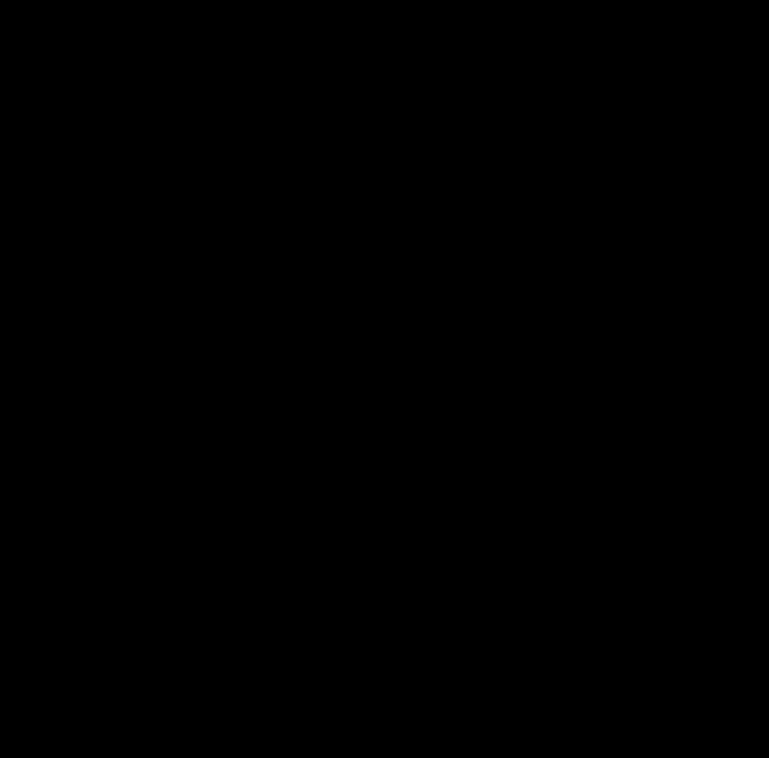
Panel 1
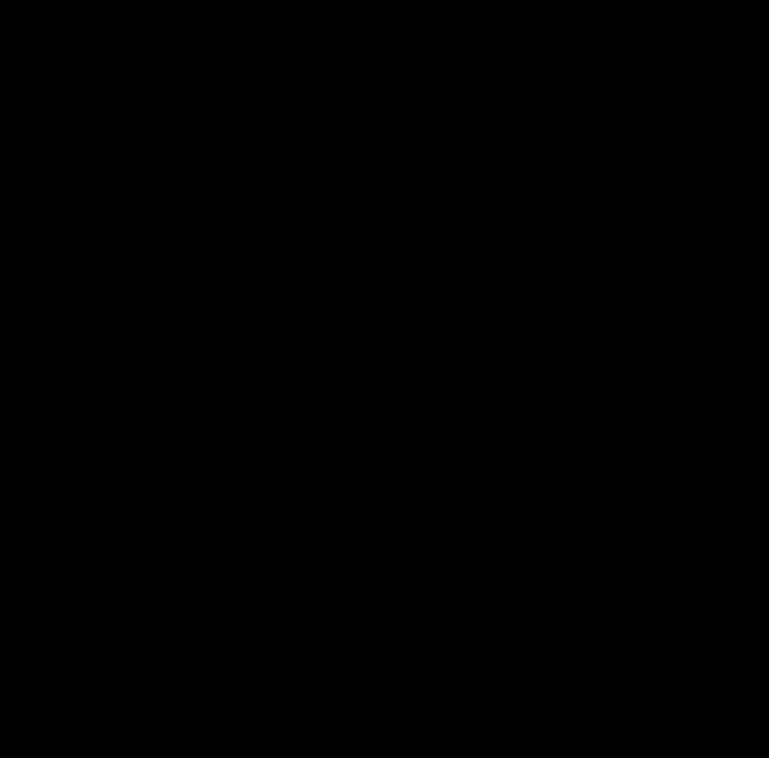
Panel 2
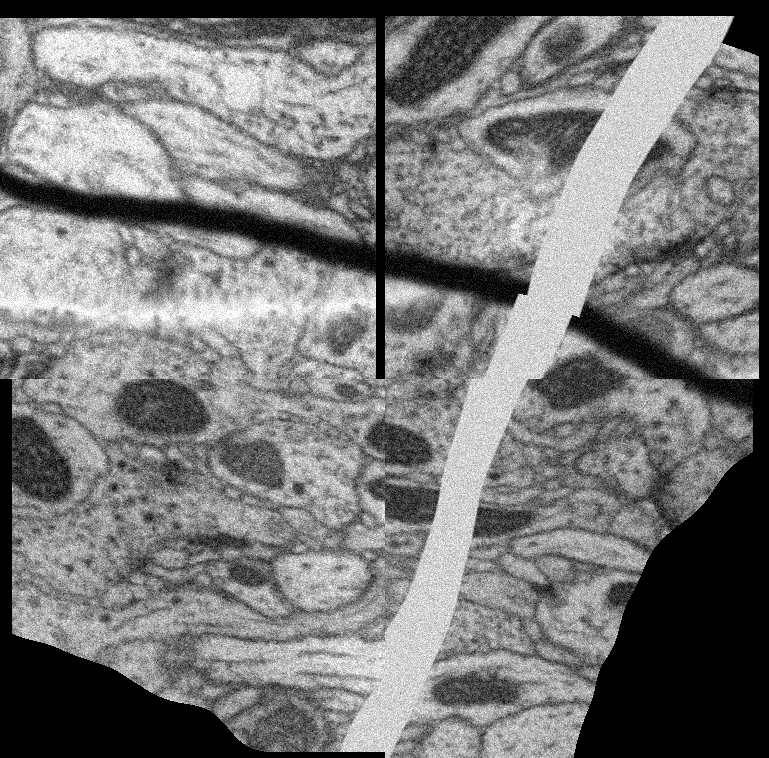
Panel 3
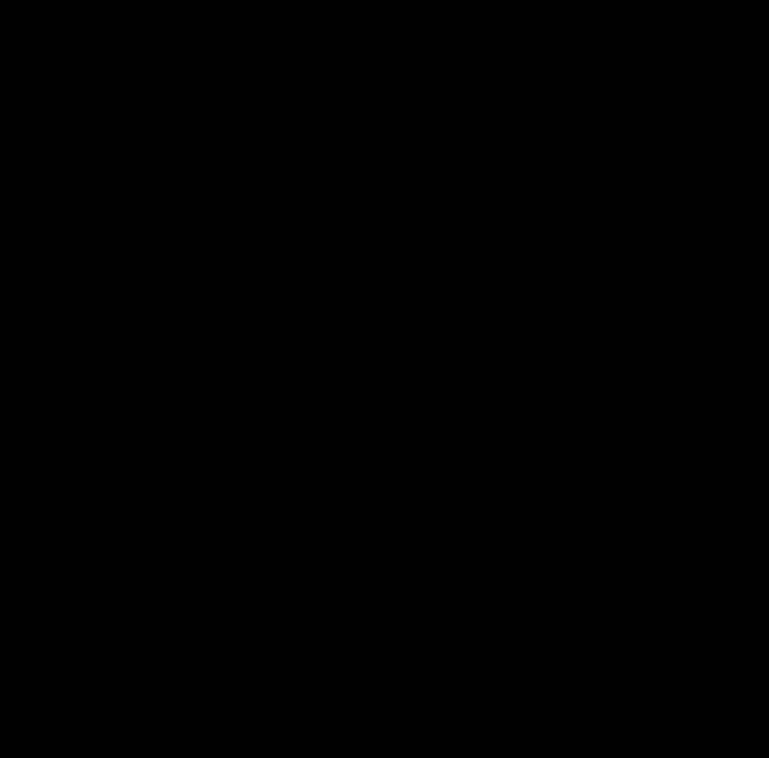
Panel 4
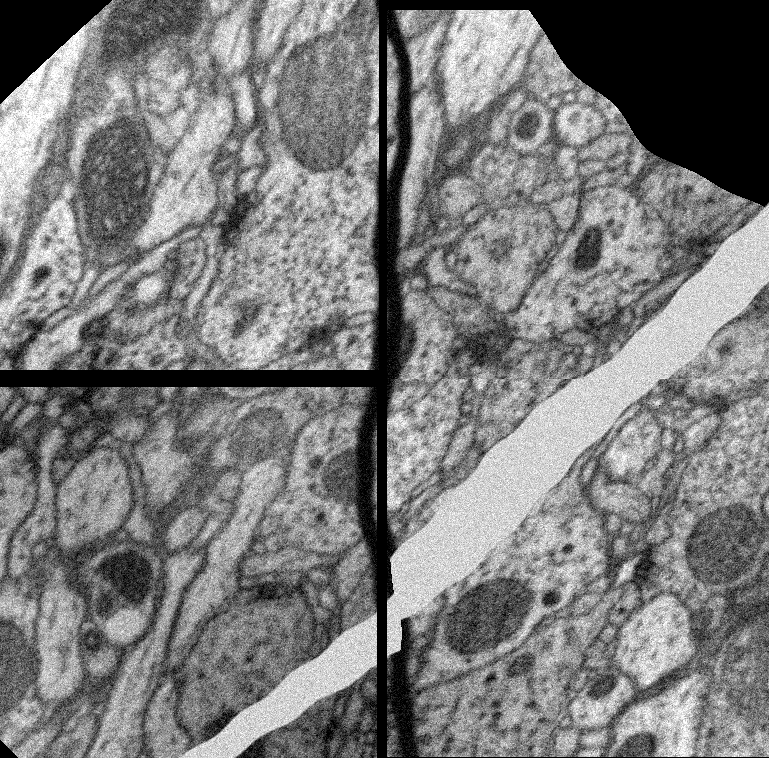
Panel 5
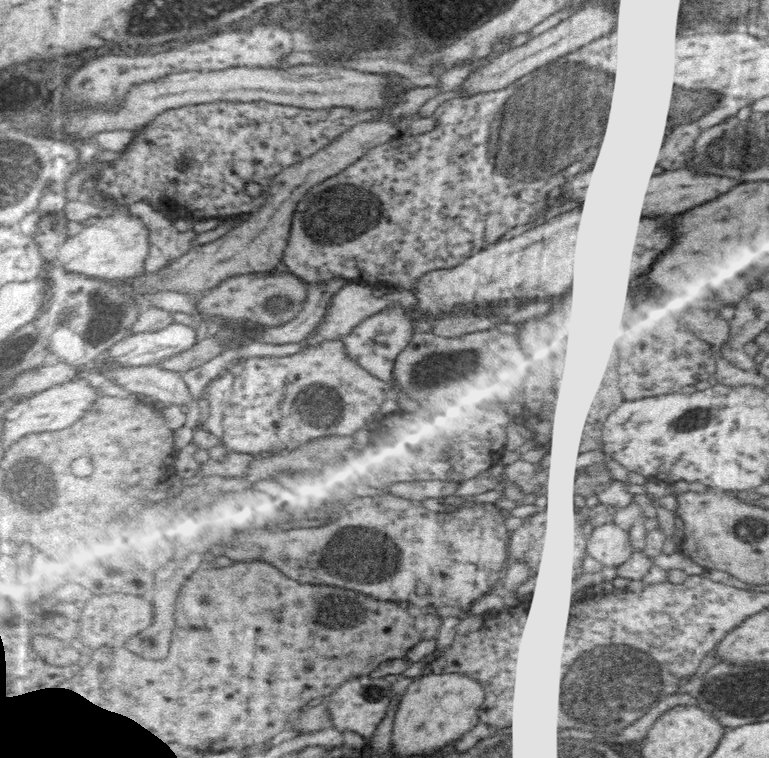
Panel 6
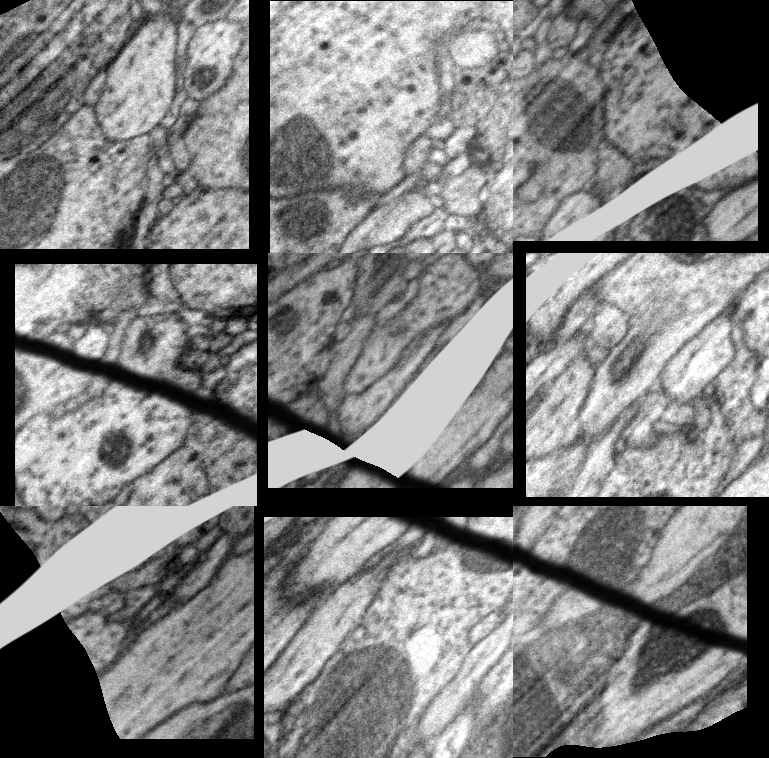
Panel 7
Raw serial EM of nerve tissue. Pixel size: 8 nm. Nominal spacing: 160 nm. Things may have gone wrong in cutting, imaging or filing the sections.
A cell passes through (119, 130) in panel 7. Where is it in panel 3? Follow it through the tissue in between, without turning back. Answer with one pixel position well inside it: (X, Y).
(315, 580)

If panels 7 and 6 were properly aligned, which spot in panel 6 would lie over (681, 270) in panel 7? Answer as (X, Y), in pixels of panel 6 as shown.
(44, 344)

